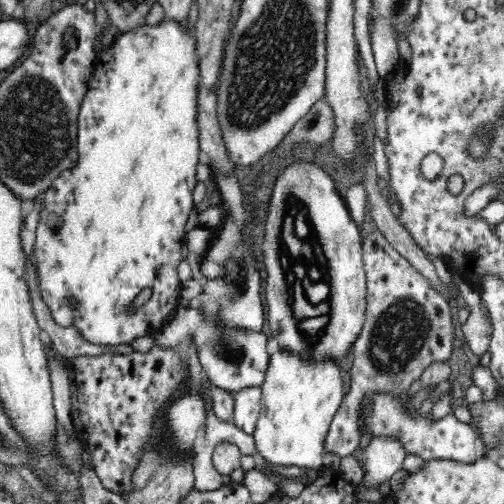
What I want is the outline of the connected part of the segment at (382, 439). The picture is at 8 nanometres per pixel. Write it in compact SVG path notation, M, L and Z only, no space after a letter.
M386 435L372 438L366 450L358 448L352 455L360 459L362 469L366 470L362 482L376 486L376 484L387 482L400 471L402 461L407 454L406 445L400 437Z

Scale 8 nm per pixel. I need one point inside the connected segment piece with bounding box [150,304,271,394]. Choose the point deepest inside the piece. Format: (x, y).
(232, 359)

